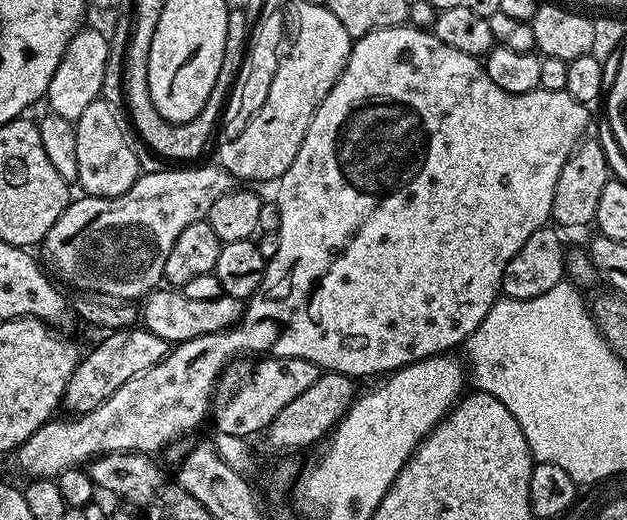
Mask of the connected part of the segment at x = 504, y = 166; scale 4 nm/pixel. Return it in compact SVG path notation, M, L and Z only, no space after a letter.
M403 25L373 31L353 40L350 56L340 77L332 85L308 125L308 133L300 145L300 153L296 153L296 161L292 161L281 179L277 180L276 202L280 213L280 229L276 232L276 257L268 260L260 289L256 289L256 293L245 304L242 318L227 330L208 333L204 337L192 337L171 346L164 359L132 381L124 381L124 385L120 385L120 389L116 389L116 393L112 393L112 397L108 397L108 401L104 401L96 409L83 415L66 417L70 419L55 417L40 429L36 429L36 433L32 433L32 437L28 437L28 441L21 443L17 449L19 469L30 479L45 479L57 477L60 473L100 455L117 451L155 453L161 447L162 450L169 448L171 443L186 437L182 435L196 430L205 419L207 422L218 379L227 365L235 362L236 357L303 359L312 361L323 372L335 371L351 377L382 377L391 371L407 367L409 363L453 352L453 347L461 348L499 298L504 265L508 265L508 261L512 261L512 257L520 253L520 245L524 245L524 241L528 241L528 237L532 237L536 229L551 222L552 193L556 189L556 180L560 178L560 169L564 169L568 157L587 134L590 111L587 104L576 102L565 90L539 89L528 93L508 93L500 89L500 85L496 85L496 81L488 77L485 66L475 56L460 53L460 49L452 49L452 45L444 45L444 41L440 41L440 37L436 37L430 29Z

